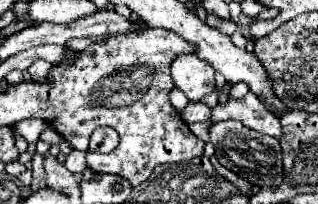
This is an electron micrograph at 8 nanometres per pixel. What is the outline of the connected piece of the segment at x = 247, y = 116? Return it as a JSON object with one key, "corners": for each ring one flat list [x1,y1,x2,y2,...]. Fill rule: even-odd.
{"corners":[[246,93,242,99,232,99,226,105,216,105,212,109,212,121,226,121,226,119,236,119,244,123,248,129,254,129,264,135,272,137,282,137,282,125,280,119,270,113,262,101,254,93]]}

